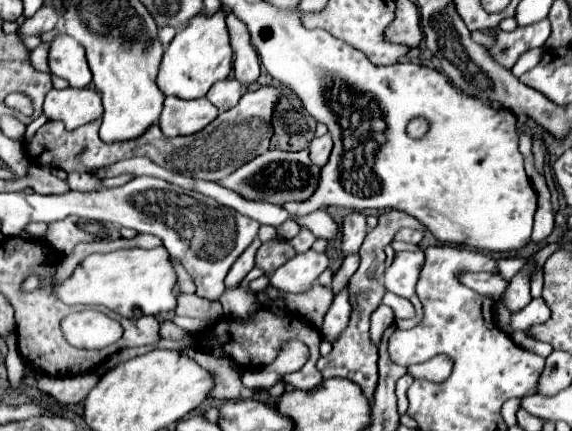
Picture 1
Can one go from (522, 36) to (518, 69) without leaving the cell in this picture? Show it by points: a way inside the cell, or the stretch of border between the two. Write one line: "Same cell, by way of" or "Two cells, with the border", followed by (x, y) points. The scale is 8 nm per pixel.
Two cells, with the border (511, 70), (524, 52), (530, 49), (545, 46)

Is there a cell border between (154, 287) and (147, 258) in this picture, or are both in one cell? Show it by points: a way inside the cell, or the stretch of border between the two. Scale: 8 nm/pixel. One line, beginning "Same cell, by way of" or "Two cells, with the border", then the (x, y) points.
Same cell, by way of (150, 273)

